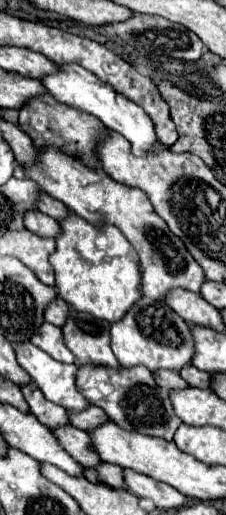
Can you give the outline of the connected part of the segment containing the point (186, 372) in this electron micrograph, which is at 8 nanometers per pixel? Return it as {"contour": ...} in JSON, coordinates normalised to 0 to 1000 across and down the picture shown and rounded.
{"contour":[[[814,711],[814,718],[788,722],[841,750],[867,753],[929,753],[929,726],[903,726],[894,718],[858,715],[858,711]]]}

